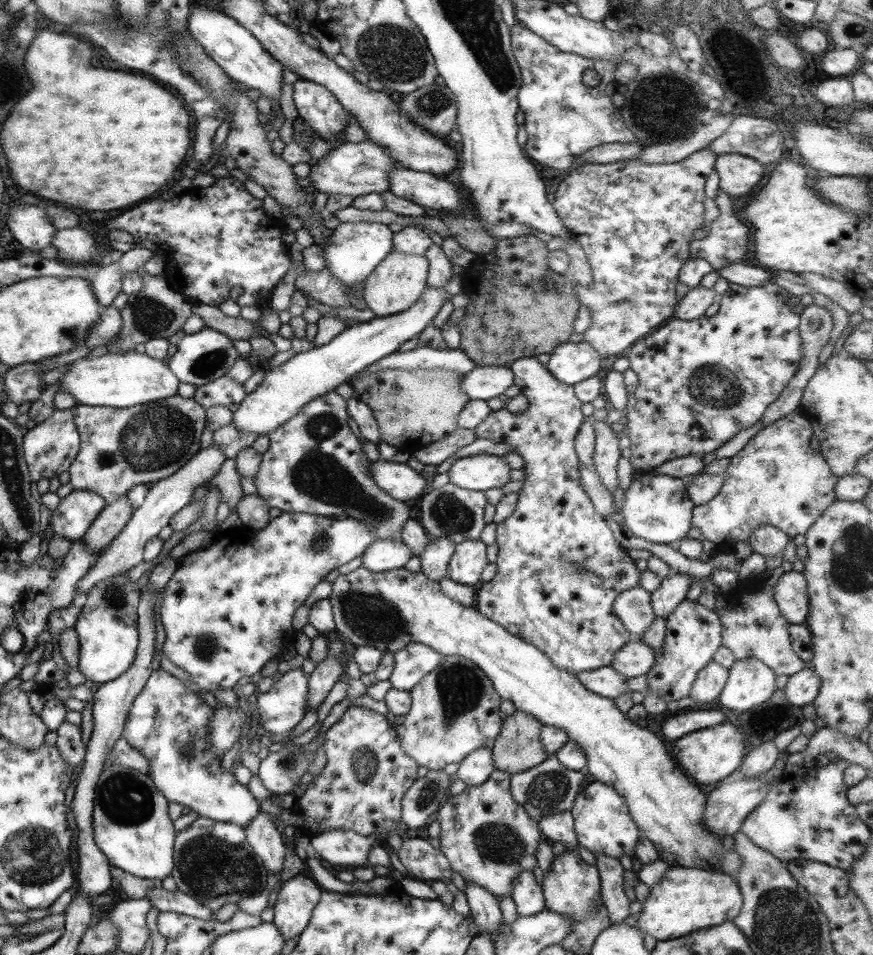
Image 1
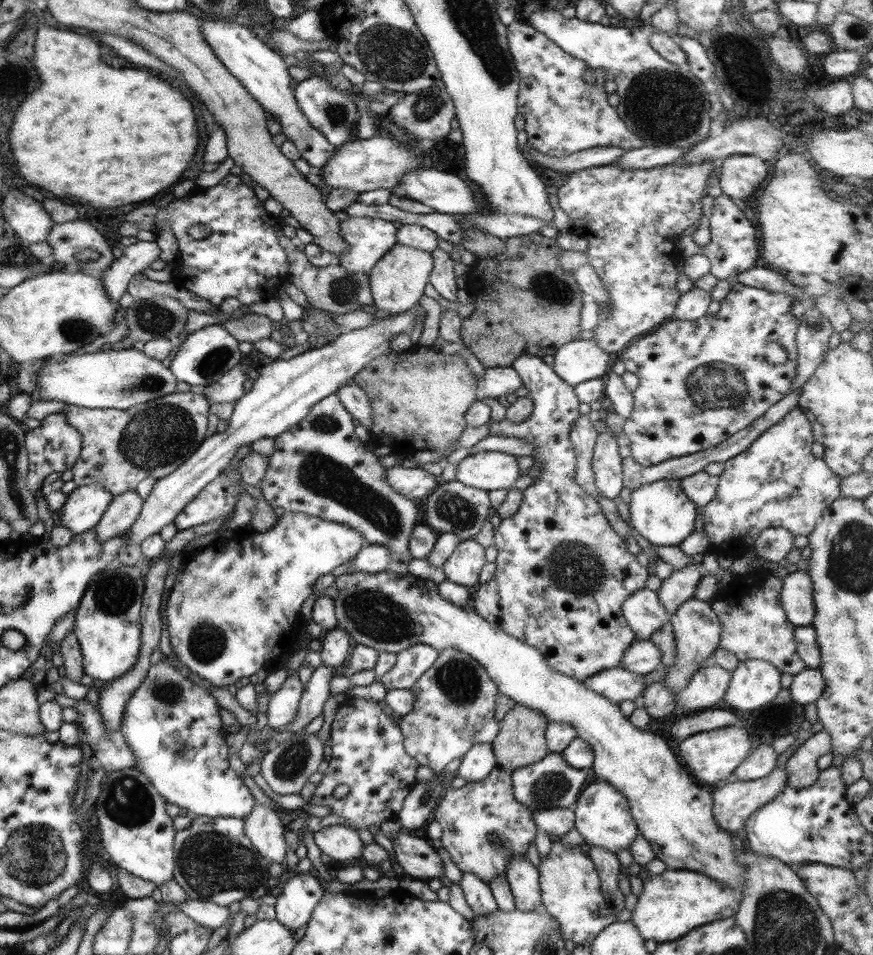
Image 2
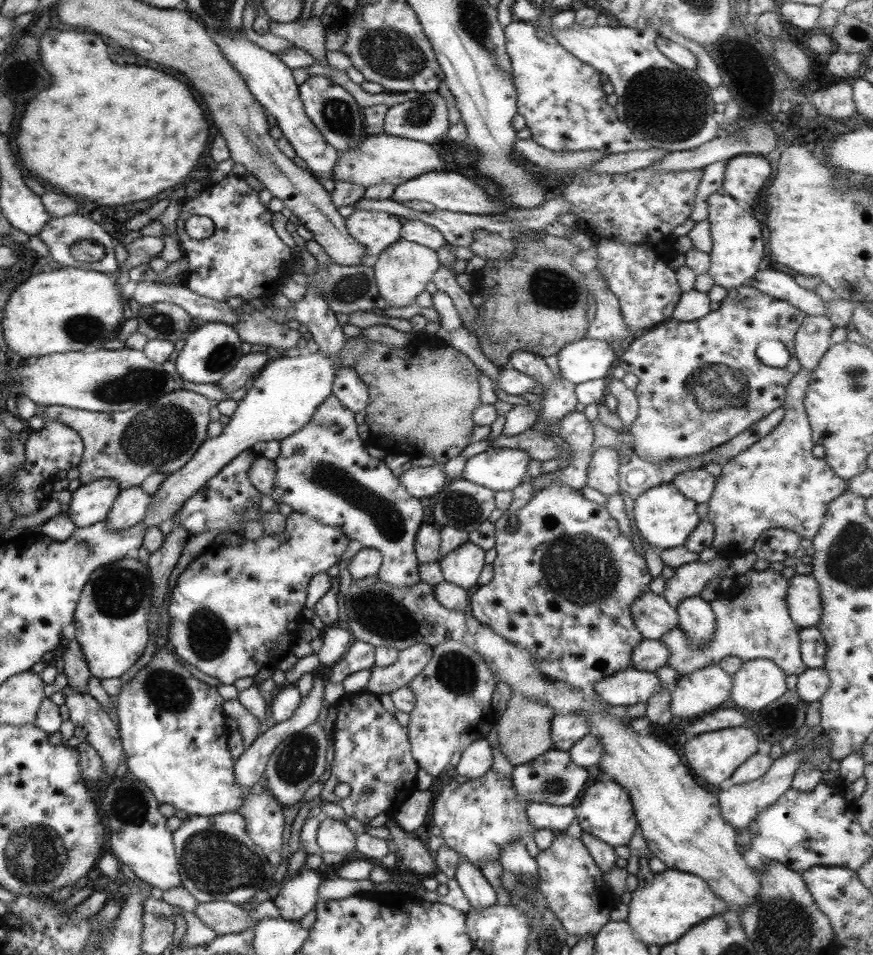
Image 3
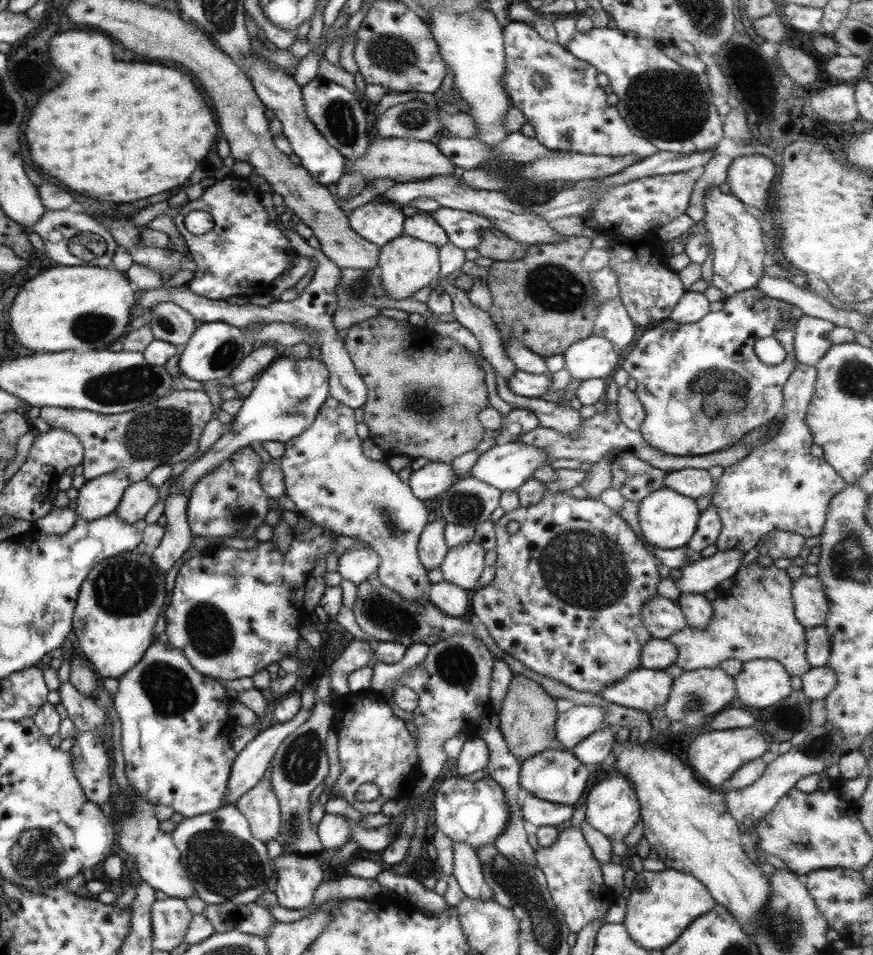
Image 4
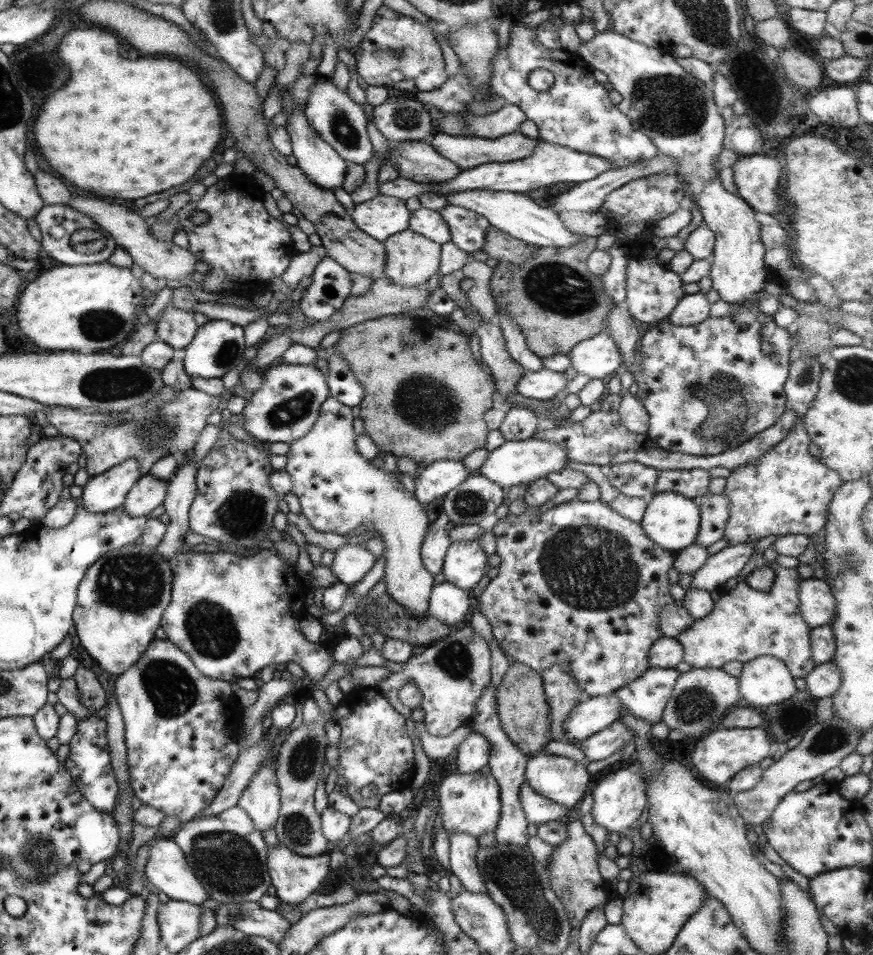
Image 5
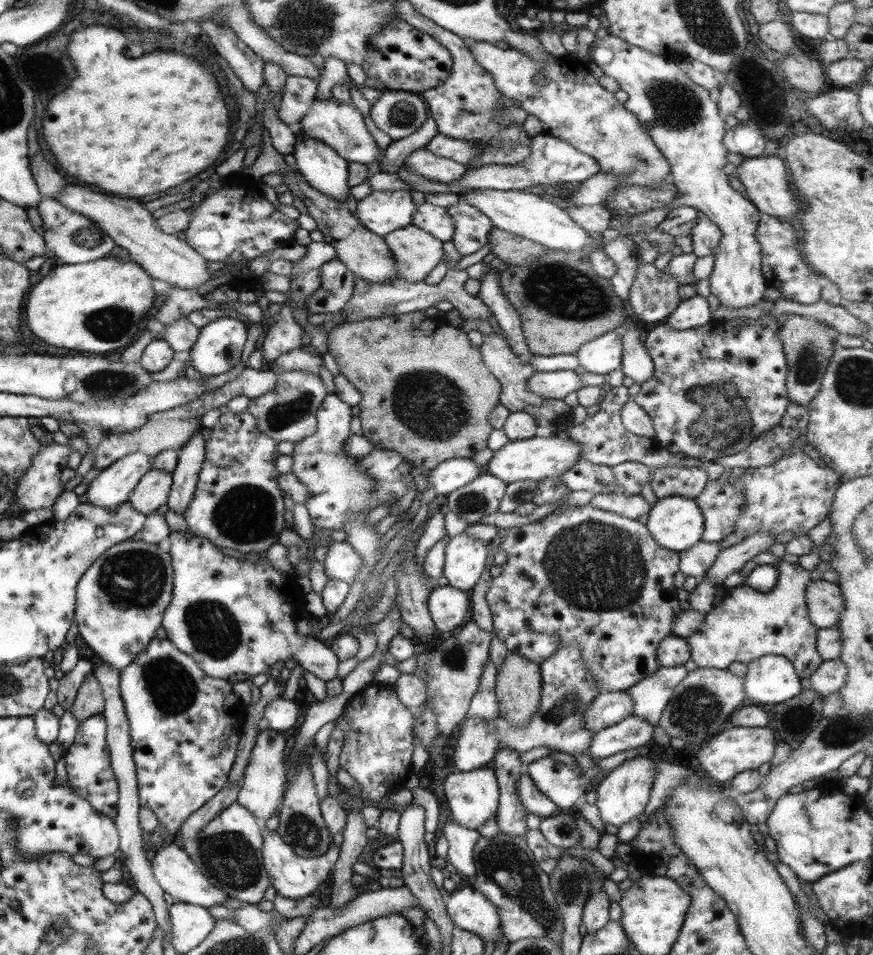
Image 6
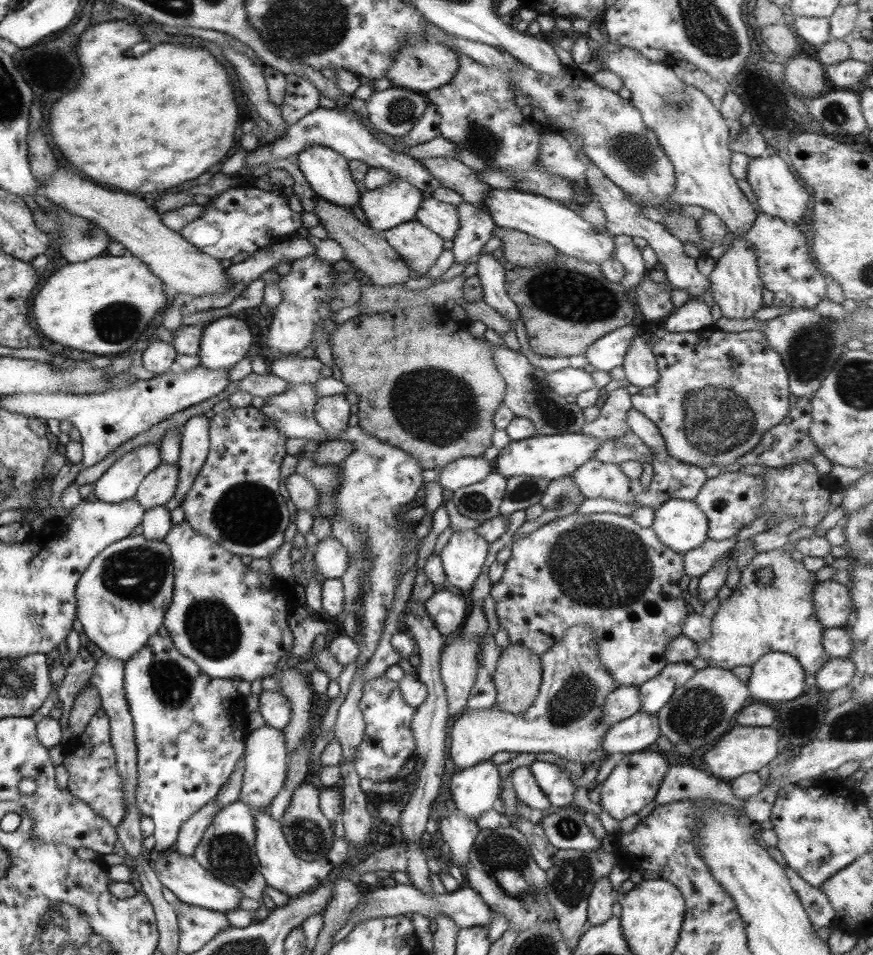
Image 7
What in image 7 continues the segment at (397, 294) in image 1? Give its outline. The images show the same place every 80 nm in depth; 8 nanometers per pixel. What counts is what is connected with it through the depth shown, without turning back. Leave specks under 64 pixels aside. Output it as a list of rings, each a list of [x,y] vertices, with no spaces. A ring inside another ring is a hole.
[[[416,220],[378,233],[394,248],[399,258],[414,274],[413,278],[424,276],[435,264],[437,256],[443,252],[444,240]]]

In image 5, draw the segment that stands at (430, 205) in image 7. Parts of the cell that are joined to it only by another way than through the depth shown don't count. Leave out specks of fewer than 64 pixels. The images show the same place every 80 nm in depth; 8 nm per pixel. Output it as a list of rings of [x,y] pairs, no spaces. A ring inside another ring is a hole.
[[[420,207],[411,212],[408,218],[408,229],[439,245],[450,241],[447,224],[437,210]]]

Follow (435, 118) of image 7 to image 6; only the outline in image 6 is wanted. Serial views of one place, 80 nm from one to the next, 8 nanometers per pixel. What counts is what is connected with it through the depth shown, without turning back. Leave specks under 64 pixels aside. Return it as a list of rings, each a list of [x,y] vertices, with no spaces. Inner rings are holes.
[[[428,115],[427,120],[420,125],[419,130],[412,132],[405,138],[393,140],[390,145],[384,150],[383,160],[379,166],[381,172],[387,174],[396,174],[400,166],[403,166],[405,158],[423,148],[432,138],[435,133],[439,132],[434,123],[434,119]]]

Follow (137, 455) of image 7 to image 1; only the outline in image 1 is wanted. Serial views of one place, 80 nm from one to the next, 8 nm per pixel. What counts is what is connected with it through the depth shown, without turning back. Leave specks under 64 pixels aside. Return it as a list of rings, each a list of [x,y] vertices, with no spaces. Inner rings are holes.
[[[85,490],[72,491],[59,500],[55,510],[50,511],[48,525],[52,535],[56,534],[65,540],[80,540],[87,527],[105,508],[103,498]]]

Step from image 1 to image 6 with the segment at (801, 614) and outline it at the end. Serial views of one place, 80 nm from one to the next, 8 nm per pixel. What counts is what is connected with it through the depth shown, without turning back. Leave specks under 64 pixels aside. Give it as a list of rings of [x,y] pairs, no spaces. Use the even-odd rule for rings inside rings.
[[[817,579],[805,587],[806,615],[817,629],[833,627],[843,610],[842,595],[836,583]]]

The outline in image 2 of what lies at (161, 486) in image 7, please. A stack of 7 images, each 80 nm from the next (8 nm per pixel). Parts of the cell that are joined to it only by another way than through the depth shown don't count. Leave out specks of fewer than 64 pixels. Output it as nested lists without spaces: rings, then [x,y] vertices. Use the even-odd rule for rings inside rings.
[[[135,490],[113,497],[94,526],[96,539],[105,542],[108,538],[122,536],[138,517],[141,506],[143,501],[135,494]]]

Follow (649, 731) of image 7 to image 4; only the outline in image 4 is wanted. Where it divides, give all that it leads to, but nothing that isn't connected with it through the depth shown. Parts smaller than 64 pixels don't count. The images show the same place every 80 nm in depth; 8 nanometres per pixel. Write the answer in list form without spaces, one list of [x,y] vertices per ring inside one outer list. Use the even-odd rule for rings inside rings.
[[[605,725],[588,734],[572,748],[573,756],[588,768],[606,761],[615,740],[615,732],[616,728]]]

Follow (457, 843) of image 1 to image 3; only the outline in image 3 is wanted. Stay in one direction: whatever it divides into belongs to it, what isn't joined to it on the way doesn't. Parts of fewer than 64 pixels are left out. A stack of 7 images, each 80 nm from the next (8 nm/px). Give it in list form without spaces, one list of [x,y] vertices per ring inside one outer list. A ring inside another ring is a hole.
[[[489,770],[483,776],[464,783],[452,779],[437,787],[431,822],[441,831],[445,846],[479,868],[483,861],[497,861],[505,843],[529,833],[531,824],[526,815],[526,805],[517,800],[511,781],[505,775]]]

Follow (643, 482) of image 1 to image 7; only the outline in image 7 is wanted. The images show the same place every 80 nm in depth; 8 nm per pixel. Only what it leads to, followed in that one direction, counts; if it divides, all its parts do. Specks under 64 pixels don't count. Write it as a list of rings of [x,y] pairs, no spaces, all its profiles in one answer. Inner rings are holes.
[[[665,500],[654,508],[651,530],[667,548],[683,554],[698,547],[707,536],[707,519],[689,500]]]

